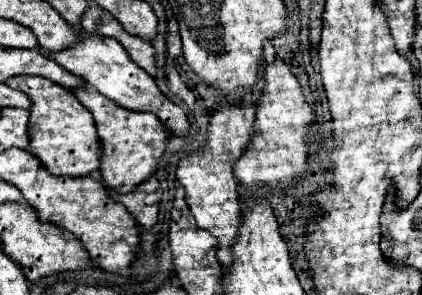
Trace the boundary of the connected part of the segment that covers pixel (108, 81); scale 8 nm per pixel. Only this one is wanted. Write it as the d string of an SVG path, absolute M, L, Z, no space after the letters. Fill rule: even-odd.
M80 29L80 31L82 33L80 33L80 39L76 45L66 47L58 53L46 53L46 51L42 51L42 53L46 57L54 59L58 65L62 65L66 71L82 77L88 85L96 87L104 97L108 97L116 105L130 109L130 111L154 113L170 133L176 133L176 135L188 133L190 123L188 123L184 111L178 105L174 105L166 95L162 95L162 91L156 87L154 79L148 73L144 73L144 69L138 69L138 65L134 65L134 61L130 61L126 57L126 51L122 49L122 45L118 45L118 41L114 41L110 37L86 33L84 29Z

